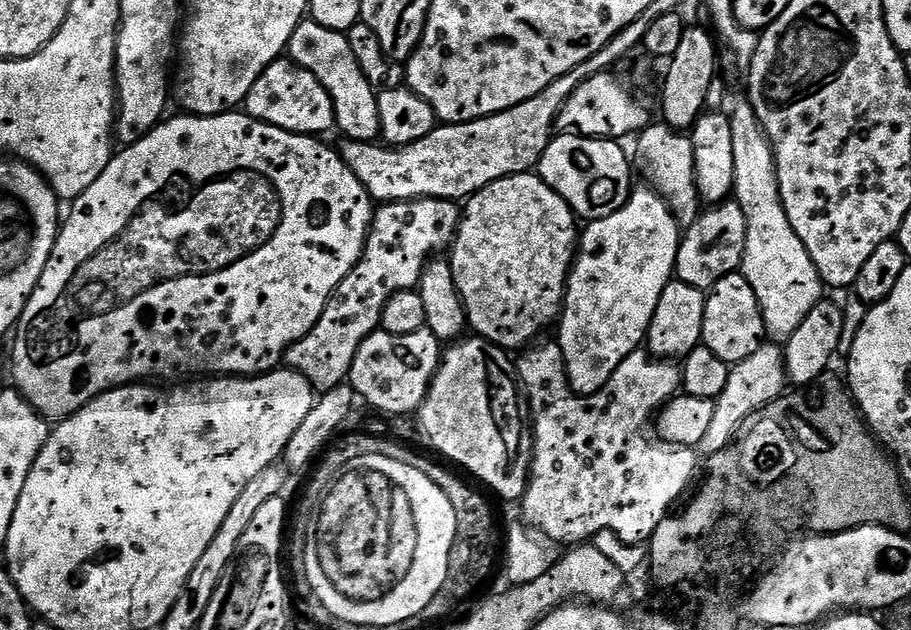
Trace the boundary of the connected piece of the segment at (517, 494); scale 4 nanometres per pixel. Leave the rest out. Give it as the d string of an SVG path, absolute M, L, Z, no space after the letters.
M483 338L468 339L453 343L449 347L452 349L443 353L440 368L428 387L428 397L418 409L420 424L429 442L445 456L445 461L453 460L448 462L461 464L469 477L477 476L485 484L485 489L493 488L502 499L519 501L528 489L528 479L532 473L534 437L528 397L520 382L517 365L508 357L511 355L505 349Z

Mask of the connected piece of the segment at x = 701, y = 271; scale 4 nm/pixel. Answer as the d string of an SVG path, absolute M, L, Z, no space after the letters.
M727 200L703 211L681 237L675 277L700 291L711 291L717 282L743 265L747 233L745 214L735 200Z

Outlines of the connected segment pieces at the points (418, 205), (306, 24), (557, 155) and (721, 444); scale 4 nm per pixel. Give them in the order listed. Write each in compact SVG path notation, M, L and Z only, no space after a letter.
M399 200L393 204L380 204L375 209L372 226L368 229L368 237L364 243L362 258L342 278L342 282L328 300L328 305L322 310L322 318L318 318L316 325L307 332L296 344L288 348L288 353L283 358L283 363L291 371L302 374L309 380L317 393L323 394L331 388L341 387L347 381L348 371L354 362L354 354L358 354L358 346L370 338L372 332L380 328L382 312L394 294L413 291L419 285L424 267L429 260L439 257L440 252L449 247L456 239L456 230L460 226L462 212L454 200Z
M306 18L294 30L286 52L292 63L314 74L314 78L322 82L334 102L336 128L344 131L347 139L372 142L380 136L377 89L366 78L366 74L362 74L358 58L354 58L354 50L350 50L345 33L326 30L326 26L318 26L318 22Z
M589 136L552 138L538 163L538 175L565 200L577 217L585 221L601 220L626 206L632 197L632 168L624 153L623 143L614 140L595 140Z
M772 342L761 344L758 350L754 350L754 354L750 354L750 358L731 365L726 390L722 390L722 394L716 400L714 422L710 422L706 438L702 438L699 447L708 454L725 448L735 438L742 422L750 418L750 414L785 395L784 380L786 384L784 353Z

